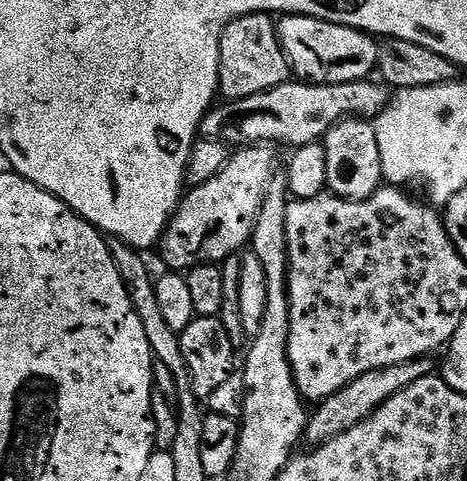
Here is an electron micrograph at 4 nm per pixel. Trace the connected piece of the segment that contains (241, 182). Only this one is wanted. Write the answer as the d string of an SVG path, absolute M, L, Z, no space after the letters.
M269 144L238 149L219 176L207 180L207 184L192 187L182 197L159 246L161 258L170 271L188 272L196 266L224 263L225 259L240 255L252 243L267 188L279 170L273 150L276 149Z

